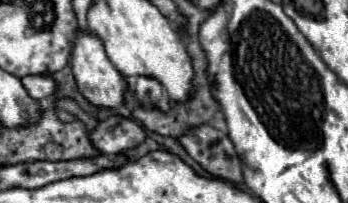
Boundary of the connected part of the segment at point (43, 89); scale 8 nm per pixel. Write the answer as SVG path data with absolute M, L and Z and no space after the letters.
M29 76L29 78L23 78L21 82L27 88L27 92L37 100L51 98L59 88L59 84L53 76Z

